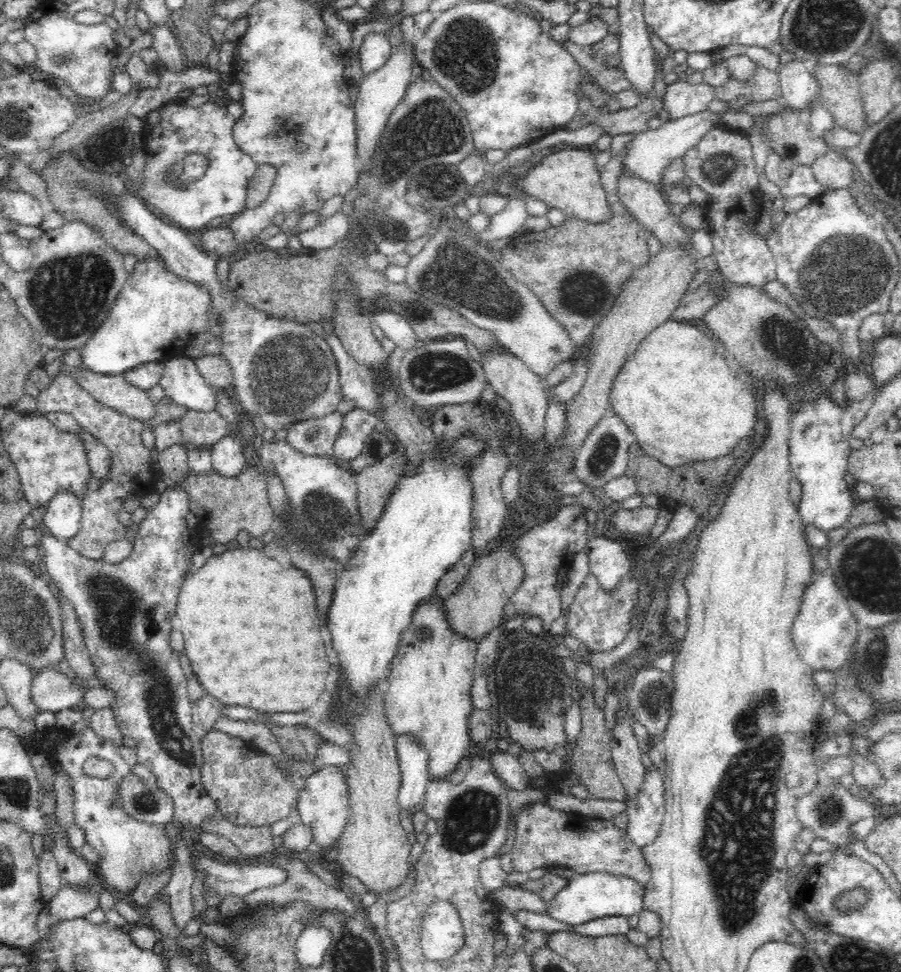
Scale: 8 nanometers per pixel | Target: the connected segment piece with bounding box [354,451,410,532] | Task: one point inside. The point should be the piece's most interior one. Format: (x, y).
(375, 483)

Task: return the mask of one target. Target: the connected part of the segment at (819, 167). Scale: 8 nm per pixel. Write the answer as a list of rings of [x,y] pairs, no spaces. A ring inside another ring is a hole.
[[[830,149],[811,166],[816,180],[831,190],[852,187],[852,168],[854,164],[850,160]]]

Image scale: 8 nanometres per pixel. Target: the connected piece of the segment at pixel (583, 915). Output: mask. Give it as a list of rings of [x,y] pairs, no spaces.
[[[590,872],[588,874],[574,874],[567,882],[567,886],[561,888],[554,898],[546,903],[546,915],[562,924],[570,924],[570,926],[581,925],[590,920],[610,916],[634,916],[643,912],[643,903],[645,898],[645,886],[641,886],[636,880],[627,878],[626,876],[613,876],[612,874]]]

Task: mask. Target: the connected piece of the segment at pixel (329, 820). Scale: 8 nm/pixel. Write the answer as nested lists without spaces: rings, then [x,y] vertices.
[[[337,766],[320,767],[310,775],[298,796],[296,808],[301,816],[301,823],[310,828],[313,842],[326,848],[337,843],[349,817],[349,788],[342,768]]]

